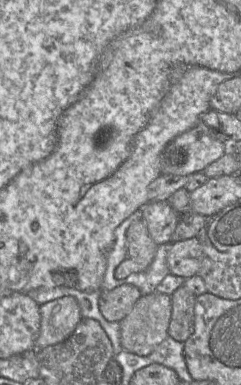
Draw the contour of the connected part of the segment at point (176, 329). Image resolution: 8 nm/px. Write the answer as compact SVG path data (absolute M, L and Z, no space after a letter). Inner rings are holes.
M182 285L170 298L172 310L167 332L174 340L184 343L194 331L196 296Z

